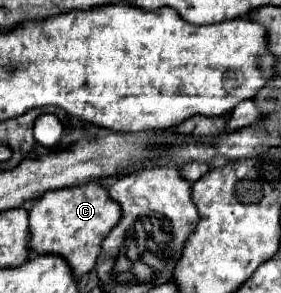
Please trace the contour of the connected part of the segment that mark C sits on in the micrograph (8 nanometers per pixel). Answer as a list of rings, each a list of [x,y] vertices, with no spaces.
[[[96,182],[68,186],[68,188],[60,188],[60,190],[48,190],[34,202],[32,210],[28,212],[28,218],[30,218],[30,226],[28,226],[30,228],[30,246],[28,248],[30,248],[30,252],[36,252],[36,254],[62,256],[68,262],[74,276],[90,274],[98,260],[100,242],[106,238],[106,232],[110,232],[110,228],[114,228],[114,224],[118,224],[118,216],[122,216],[118,204],[114,204],[114,200],[110,200],[110,196],[106,196],[106,188]]]

